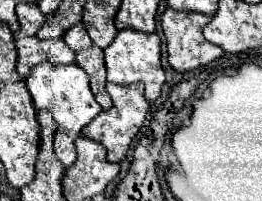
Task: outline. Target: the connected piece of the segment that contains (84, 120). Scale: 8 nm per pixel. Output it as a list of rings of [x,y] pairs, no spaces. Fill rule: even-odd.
[[[40,63],[30,71],[30,77],[26,79],[28,93],[32,95],[36,109],[48,109],[56,119],[56,135],[54,135],[54,153],[60,159],[64,167],[70,167],[76,161],[76,147],[74,141],[80,135],[80,131],[102,111],[102,107],[96,103],[86,73],[76,65],[52,65],[52,63]]]

